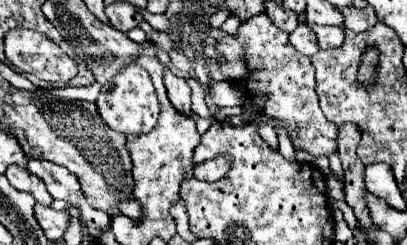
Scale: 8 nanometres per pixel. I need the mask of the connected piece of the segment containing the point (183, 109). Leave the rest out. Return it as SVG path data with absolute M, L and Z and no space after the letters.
M165 70L165 88L171 104L185 116L191 116L191 88L183 78L177 78L169 70Z

